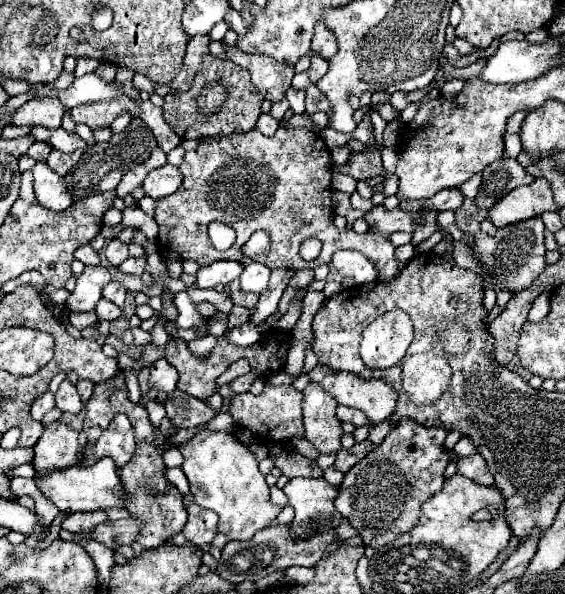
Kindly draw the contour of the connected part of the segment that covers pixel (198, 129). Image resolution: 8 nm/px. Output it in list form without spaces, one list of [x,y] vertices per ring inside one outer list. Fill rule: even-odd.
[[[209,54],[209,56],[203,58],[203,70],[195,76],[195,82],[193,82],[193,86],[191,86],[189,92],[179,94],[177,102],[175,102],[175,98],[171,94],[165,96],[163,114],[165,114],[167,124],[177,132],[177,136],[181,140],[187,140],[187,138],[205,138],[205,136],[229,136],[233,132],[249,132],[249,130],[255,128],[255,122],[257,122],[257,118],[261,114],[261,102],[263,102],[263,96],[251,84],[249,72],[243,66],[237,66],[231,60],[213,58]],[[217,78],[219,78],[219,84],[225,86],[227,98],[221,104],[221,108],[209,116],[209,114],[199,112],[195,98],[199,96],[199,90],[203,90],[209,82],[217,82]]]

